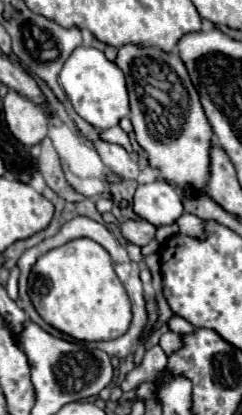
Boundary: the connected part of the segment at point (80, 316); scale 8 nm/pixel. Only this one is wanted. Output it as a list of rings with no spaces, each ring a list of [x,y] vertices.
[[[89,238],[71,240],[39,256],[29,274],[29,296],[37,314],[59,332],[81,341],[123,336],[131,324],[131,302],[113,272],[109,254]]]

